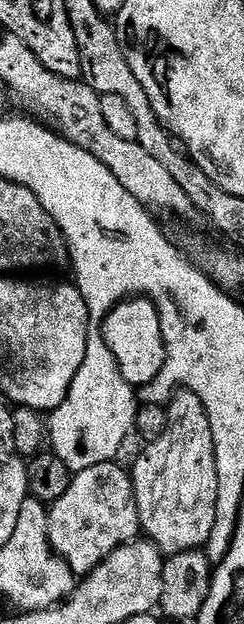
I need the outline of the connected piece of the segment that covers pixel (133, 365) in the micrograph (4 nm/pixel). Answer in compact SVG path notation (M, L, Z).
M131 298L116 304L101 325L102 339L108 342L120 374L132 385L150 384L163 375L166 366L166 343L158 307L145 298Z

